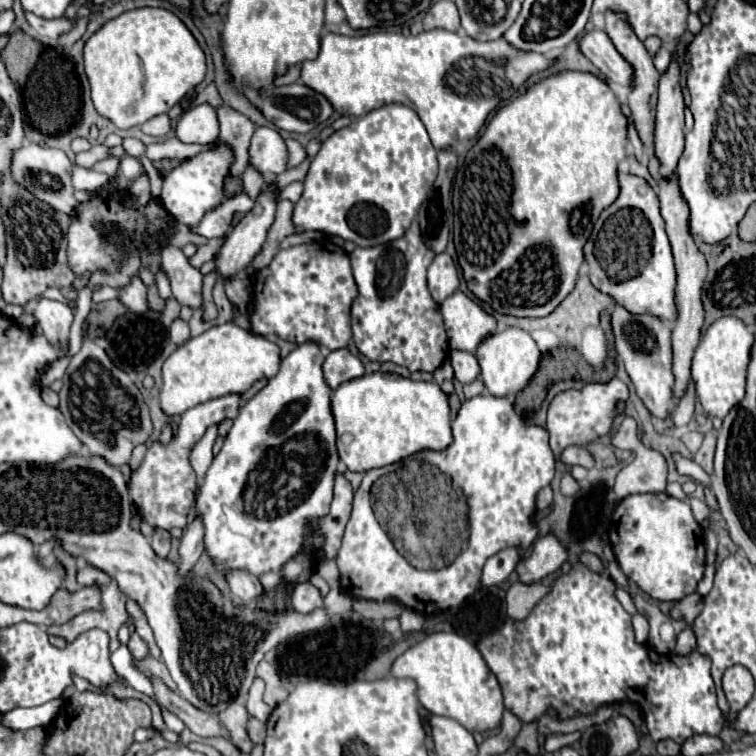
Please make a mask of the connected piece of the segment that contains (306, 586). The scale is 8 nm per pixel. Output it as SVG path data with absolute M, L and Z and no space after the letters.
M309 581L307 583L299 583L293 591L293 607L299 611L299 613L309 613L317 607L323 605L323 597L319 593L319 589L315 585L311 585Z

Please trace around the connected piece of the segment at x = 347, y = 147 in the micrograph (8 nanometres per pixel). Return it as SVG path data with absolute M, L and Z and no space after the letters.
M407 105L379 107L349 127L335 131L315 155L305 177L305 191L295 205L293 223L305 231L323 231L353 241L359 247L373 247L401 237L417 215L419 205L427 199L435 181L437 151L419 121L417 113Z

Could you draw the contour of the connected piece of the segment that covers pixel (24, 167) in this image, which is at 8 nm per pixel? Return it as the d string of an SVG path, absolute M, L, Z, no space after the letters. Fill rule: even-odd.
M29 143L29 145L21 147L19 151L15 151L13 163L11 163L11 173L13 173L15 181L19 181L25 189L31 189L31 193L35 193L41 201L47 201L53 209L67 213L67 215L77 213L79 201L75 199L75 187L71 183L73 163L69 161L69 157L63 151Z

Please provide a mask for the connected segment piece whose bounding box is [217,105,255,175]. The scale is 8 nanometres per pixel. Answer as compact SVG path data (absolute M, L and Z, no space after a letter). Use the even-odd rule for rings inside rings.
M221 105L217 109L217 117L221 125L219 139L227 141L235 151L235 163L231 165L231 175L241 175L249 163L245 159L249 159L249 143L255 125L245 115L231 109L229 105Z

